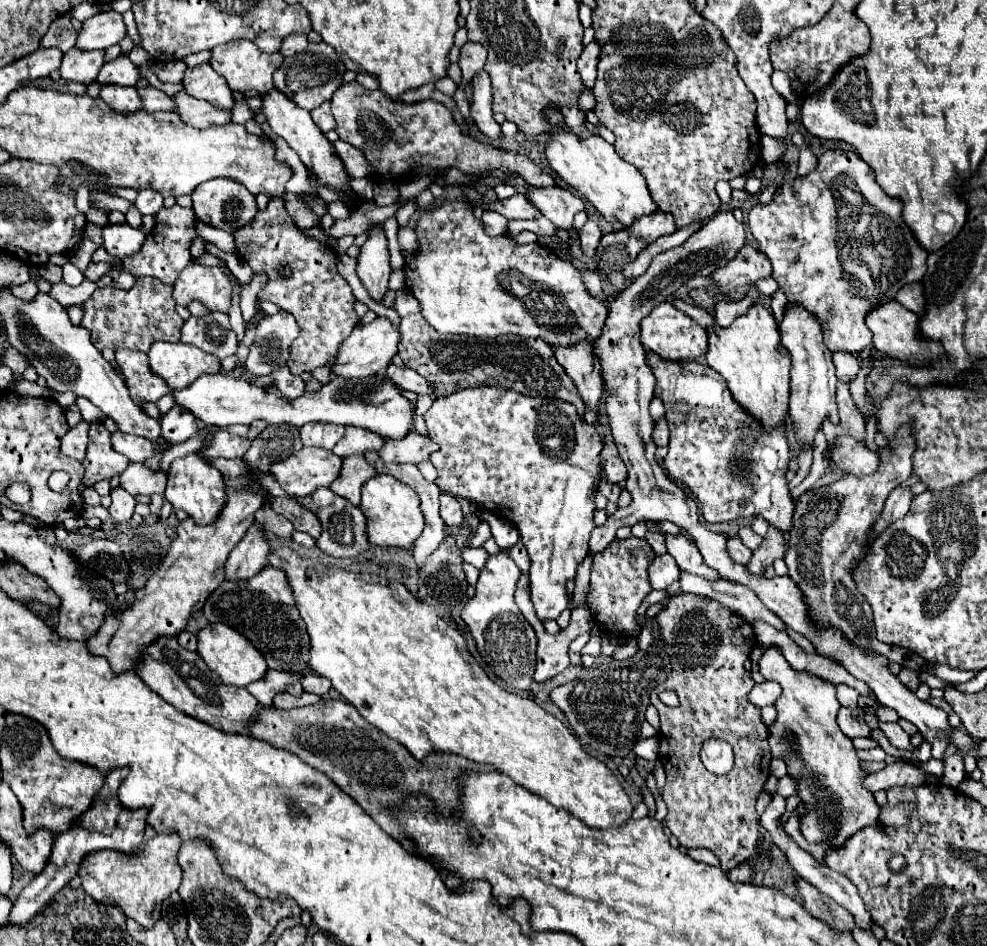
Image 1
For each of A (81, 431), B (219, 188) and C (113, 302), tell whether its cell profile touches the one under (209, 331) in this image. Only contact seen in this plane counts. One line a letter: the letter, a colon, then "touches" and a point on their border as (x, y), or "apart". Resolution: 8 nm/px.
A: apart
B: apart
C: touches (179, 330)

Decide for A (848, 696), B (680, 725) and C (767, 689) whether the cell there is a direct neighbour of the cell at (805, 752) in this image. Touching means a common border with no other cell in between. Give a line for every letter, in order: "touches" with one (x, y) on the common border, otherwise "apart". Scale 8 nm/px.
A: touches (837, 697)
B: touches (768, 741)
C: touches (778, 686)

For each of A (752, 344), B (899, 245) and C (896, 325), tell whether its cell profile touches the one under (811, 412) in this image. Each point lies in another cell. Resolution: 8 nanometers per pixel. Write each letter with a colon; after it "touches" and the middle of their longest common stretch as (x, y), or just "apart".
A: touches (790, 366)
B: touches (817, 319)
C: apart

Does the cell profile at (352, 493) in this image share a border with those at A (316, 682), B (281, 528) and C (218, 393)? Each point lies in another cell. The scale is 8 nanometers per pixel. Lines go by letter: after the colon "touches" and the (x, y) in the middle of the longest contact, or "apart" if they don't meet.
A: apart
B: apart
C: touches (368, 430)

